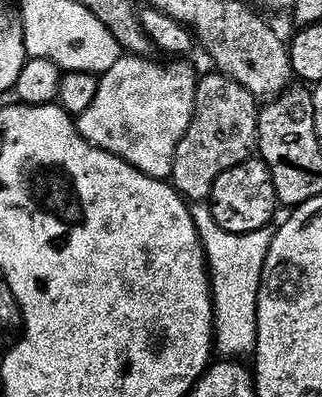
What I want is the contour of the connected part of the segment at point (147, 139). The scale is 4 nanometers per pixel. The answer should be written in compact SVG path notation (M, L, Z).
M122 53L98 77L90 106L76 115L77 133L91 145L127 160L139 172L168 179L176 145L192 118L197 79L198 75L185 62L156 62L153 58Z

